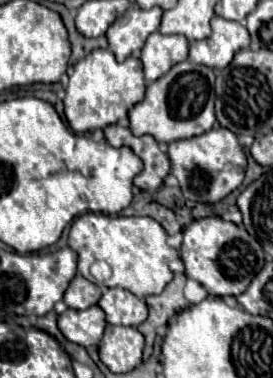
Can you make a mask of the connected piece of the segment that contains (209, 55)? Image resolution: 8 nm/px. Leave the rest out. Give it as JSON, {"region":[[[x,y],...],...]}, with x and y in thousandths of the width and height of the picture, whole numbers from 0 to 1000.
{"region":[[[788,42],[773,53],[773,95],[692,116],[692,159],[766,180],[824,180],[883,127],[912,127],[905,74],[883,58]]]}

